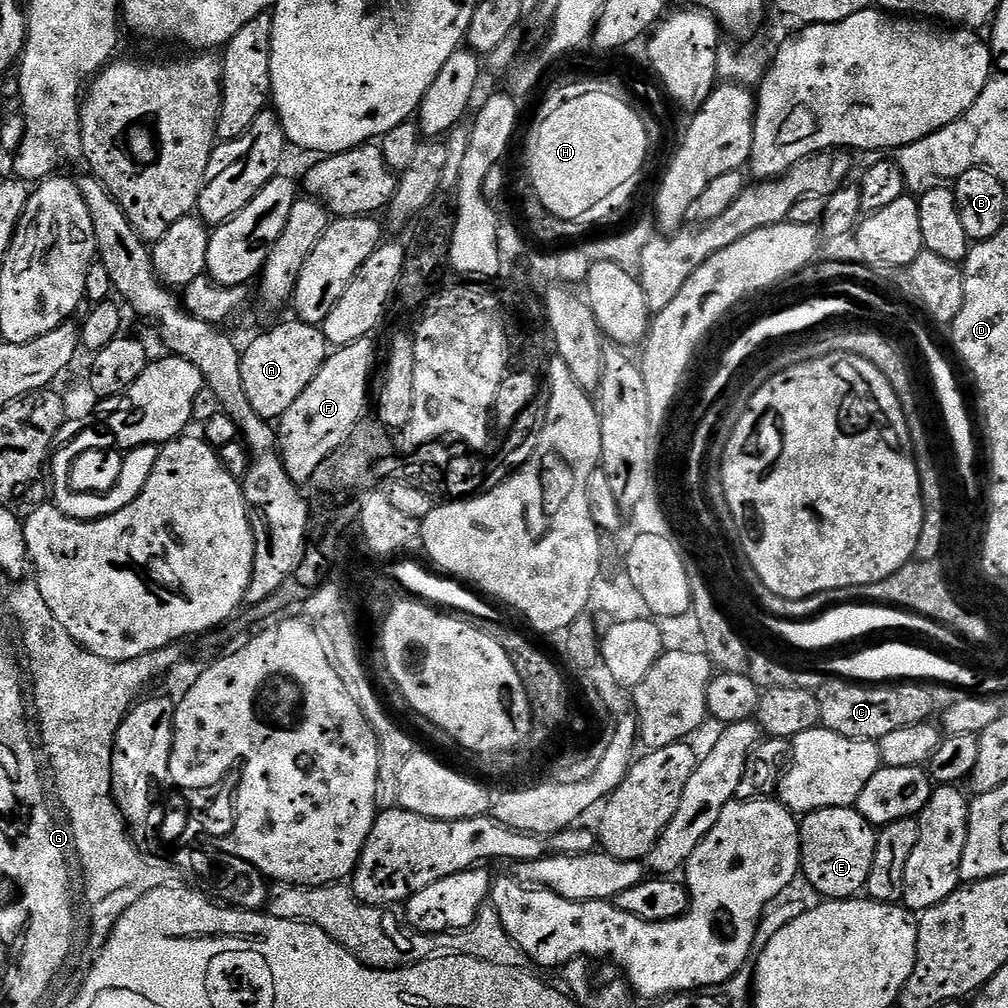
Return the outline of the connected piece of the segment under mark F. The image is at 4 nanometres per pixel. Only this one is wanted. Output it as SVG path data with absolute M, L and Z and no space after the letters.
M371 339L359 340L348 344L345 348L336 348L318 370L314 382L302 390L298 402L286 410L286 414L278 421L278 451L280 461L286 466L286 474L297 482L311 480L314 470L326 462L326 458L334 450L338 450L348 440L349 434L361 423L364 403L368 400L368 375L372 372L372 343Z

